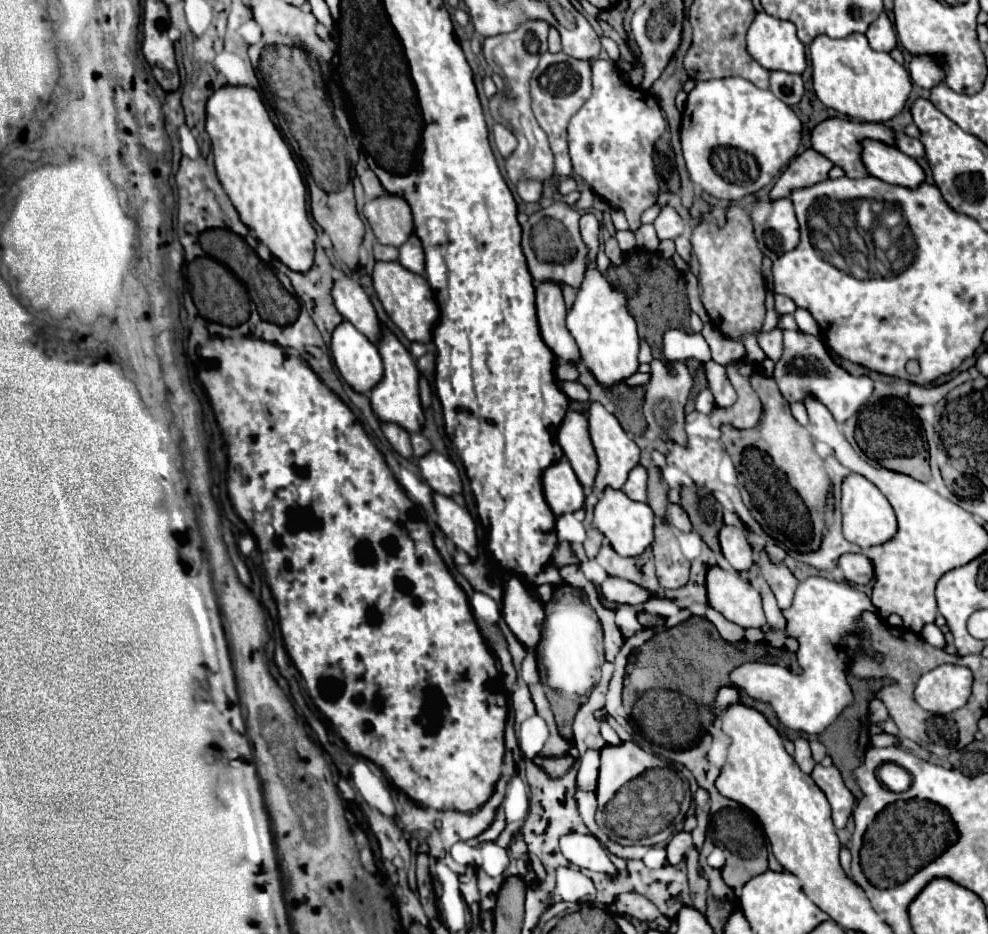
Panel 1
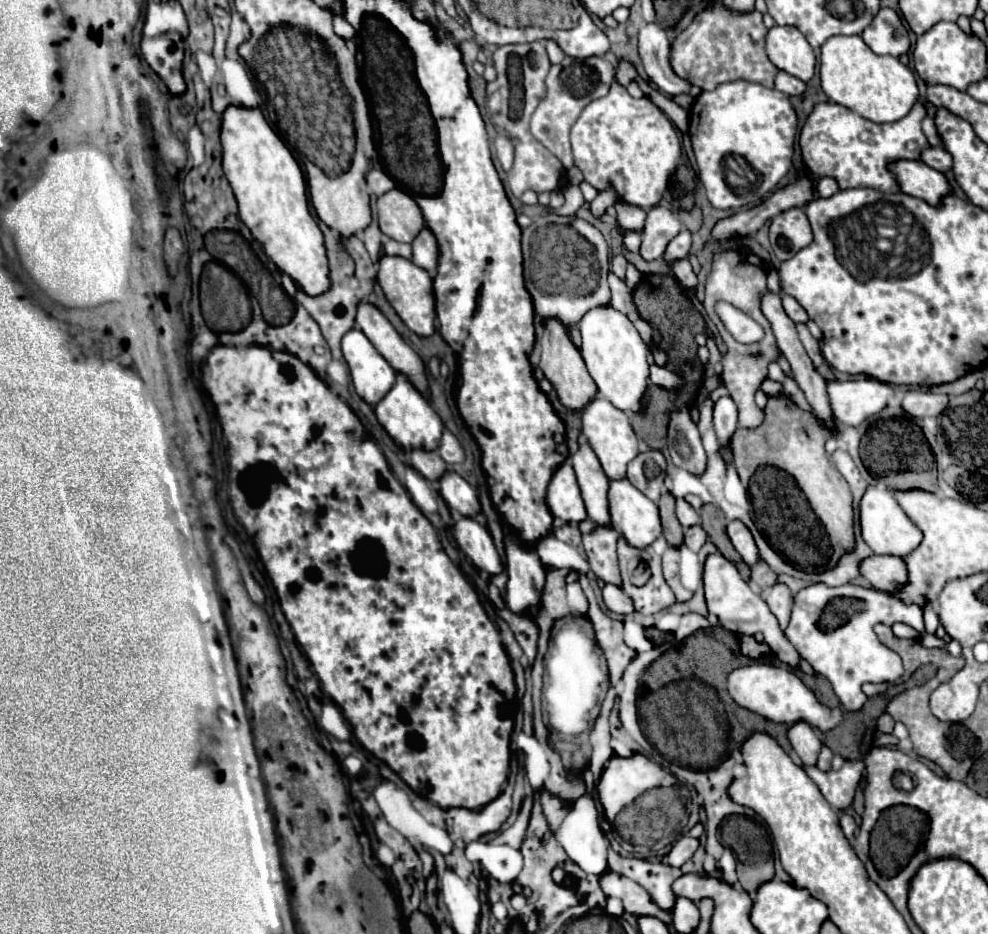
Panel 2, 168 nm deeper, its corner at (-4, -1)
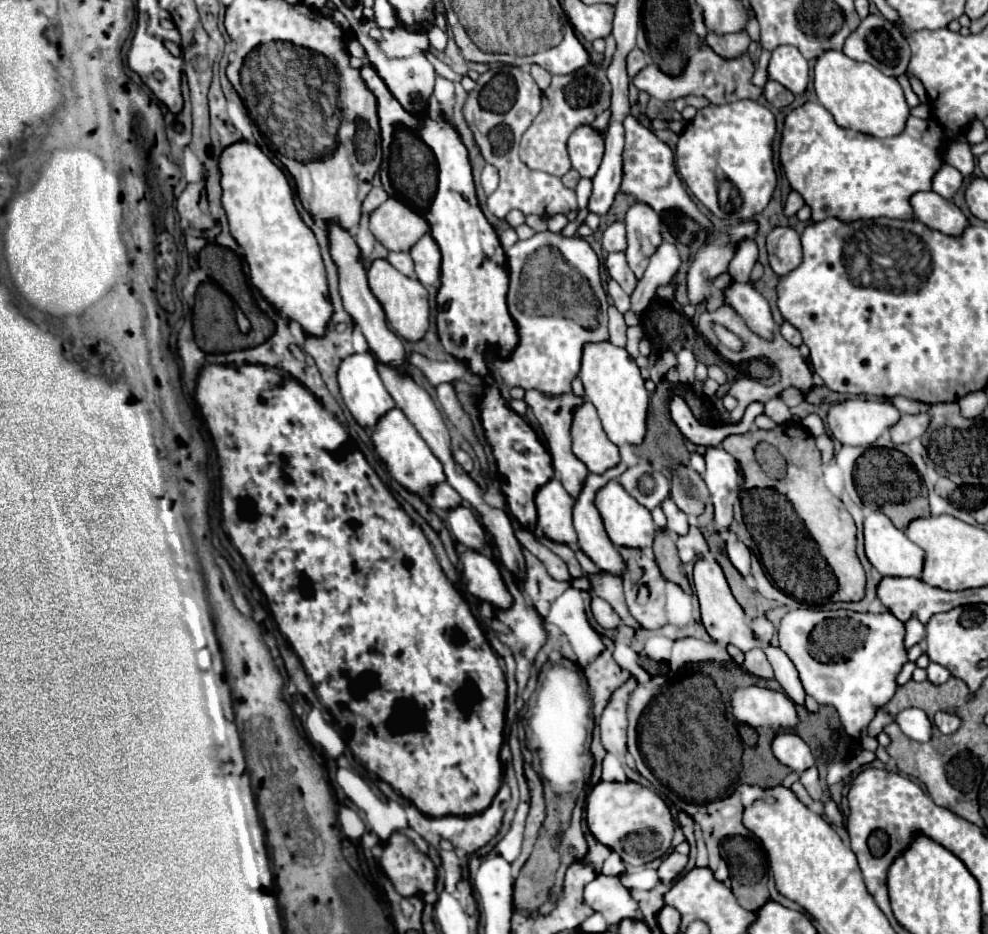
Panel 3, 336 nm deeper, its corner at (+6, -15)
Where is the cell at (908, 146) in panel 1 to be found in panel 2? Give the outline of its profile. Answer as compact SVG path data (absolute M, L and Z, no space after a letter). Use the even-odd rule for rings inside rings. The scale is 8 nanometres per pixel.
M927 147L921 153L921 161L927 163L929 167L937 169L937 171L947 171L951 169L951 155L943 149L943 147Z

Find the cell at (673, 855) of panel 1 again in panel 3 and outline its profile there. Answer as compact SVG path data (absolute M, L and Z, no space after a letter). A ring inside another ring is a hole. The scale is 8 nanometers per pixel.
M673 851L667 859L663 859L663 863L659 865L659 877L663 883L671 883L687 865L687 855L679 855L677 851Z

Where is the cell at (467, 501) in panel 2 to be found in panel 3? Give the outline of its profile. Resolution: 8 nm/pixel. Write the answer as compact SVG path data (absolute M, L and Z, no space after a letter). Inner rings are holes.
M455 507L447 513L447 525L457 543L461 543L465 549L481 551L487 545L487 535L483 525L477 521L473 511L469 507Z

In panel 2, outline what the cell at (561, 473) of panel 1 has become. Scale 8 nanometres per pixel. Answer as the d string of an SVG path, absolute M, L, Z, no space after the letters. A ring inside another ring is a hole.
M563 463L555 471L555 475L547 487L547 505L553 513L553 517L559 517L567 523L579 523L579 521L587 519L587 511L585 511L571 463Z

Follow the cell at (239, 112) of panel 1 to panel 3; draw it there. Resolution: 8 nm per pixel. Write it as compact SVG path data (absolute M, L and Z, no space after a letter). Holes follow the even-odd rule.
M247 141L233 143L221 153L221 187L223 187L221 203L227 213L229 231L245 253L251 283L259 289L259 293L269 305L281 311L287 319L299 323L307 335L325 335L325 327L333 315L325 265L313 231L303 223L295 207L293 191L283 171L265 153L261 153L257 145L251 145Z

